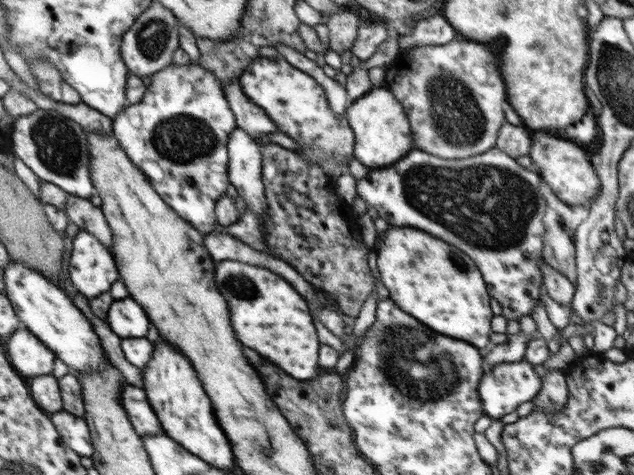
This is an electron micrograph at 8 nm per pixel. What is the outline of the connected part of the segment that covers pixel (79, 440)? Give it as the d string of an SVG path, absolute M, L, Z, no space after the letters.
M65 410L49 414L63 441L80 456L91 457L94 452L89 426L82 417Z

